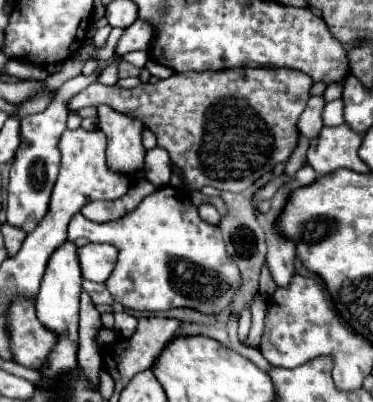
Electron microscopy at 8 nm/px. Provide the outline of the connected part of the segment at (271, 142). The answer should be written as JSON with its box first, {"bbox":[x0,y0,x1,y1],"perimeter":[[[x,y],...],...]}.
{"bbox":[68,67,314,193],"perimeter":[[[238,67],[238,69],[224,69],[224,71],[206,71],[206,73],[174,73],[172,77],[164,79],[164,81],[156,81],[156,83],[142,83],[134,89],[120,89],[120,87],[108,87],[108,85],[102,85],[102,83],[92,83],[88,85],[82,93],[74,95],[70,101],[68,101],[68,109],[70,111],[78,111],[82,107],[88,107],[88,105],[100,105],[100,103],[106,103],[110,105],[114,111],[118,113],[126,113],[134,119],[140,119],[146,129],[150,129],[154,135],[156,135],[156,143],[158,147],[166,149],[170,153],[170,159],[176,167],[180,167],[186,175],[186,183],[192,187],[192,189],[200,189],[204,185],[212,185],[220,191],[232,191],[232,193],[242,193],[246,191],[248,187],[252,187],[262,175],[270,173],[274,169],[274,165],[278,163],[286,163],[288,157],[292,155],[292,151],[296,149],[296,143],[298,143],[298,117],[302,113],[302,109],[306,107],[306,101],[310,99],[310,87],[312,87],[314,81],[310,81],[310,77],[306,77],[306,73],[298,73],[296,69],[270,69],[270,67],[260,67],[260,69],[248,69],[248,67]]]}

